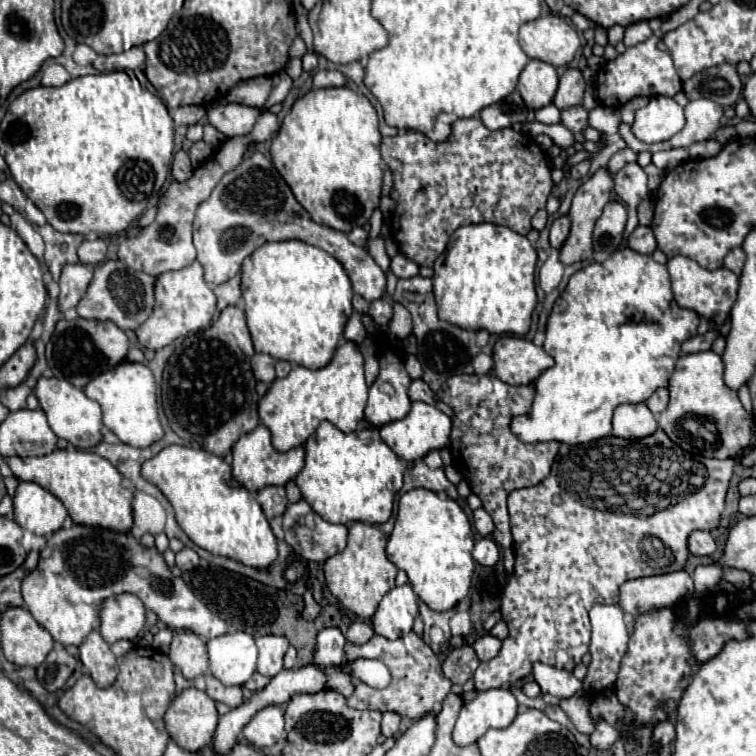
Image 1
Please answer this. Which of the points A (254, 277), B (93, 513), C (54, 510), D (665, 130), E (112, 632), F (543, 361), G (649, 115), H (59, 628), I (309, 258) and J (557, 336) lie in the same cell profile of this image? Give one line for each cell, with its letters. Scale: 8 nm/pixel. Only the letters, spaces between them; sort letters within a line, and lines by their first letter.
A I
B
C
D G
E
F
H
J

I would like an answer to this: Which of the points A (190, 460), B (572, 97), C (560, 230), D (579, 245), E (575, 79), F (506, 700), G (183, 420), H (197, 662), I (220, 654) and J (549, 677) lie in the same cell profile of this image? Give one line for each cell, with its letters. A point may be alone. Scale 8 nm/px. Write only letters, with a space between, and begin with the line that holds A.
A
B E
C
D
F
G
H
I
J

